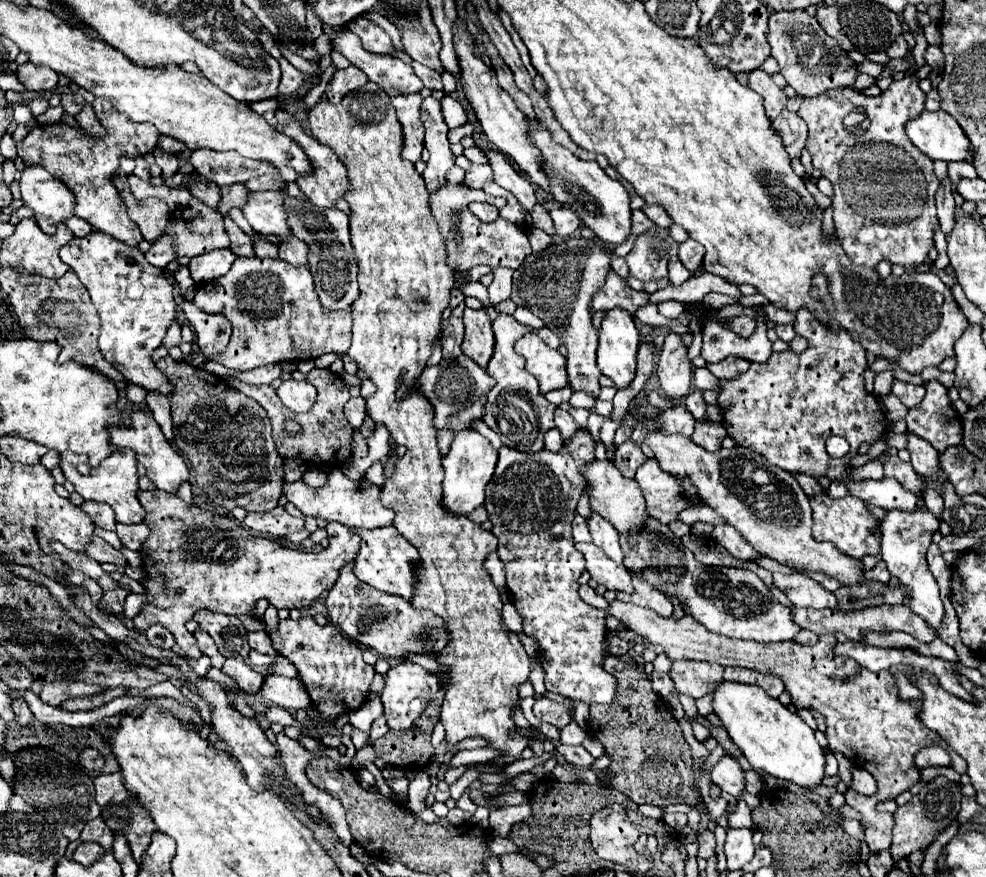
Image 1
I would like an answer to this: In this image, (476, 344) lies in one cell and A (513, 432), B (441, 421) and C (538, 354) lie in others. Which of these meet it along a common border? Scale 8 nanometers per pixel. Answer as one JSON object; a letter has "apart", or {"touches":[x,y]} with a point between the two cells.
{"A":{"touches":[494,344]},"B":{"touches":[474,361]},"C":"apart"}

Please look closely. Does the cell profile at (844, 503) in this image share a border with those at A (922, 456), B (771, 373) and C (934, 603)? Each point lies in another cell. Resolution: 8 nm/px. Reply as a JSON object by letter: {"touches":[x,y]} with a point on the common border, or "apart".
{"A":"apart","B":{"touches":[856,497]},"C":{"touches":[878,540]}}

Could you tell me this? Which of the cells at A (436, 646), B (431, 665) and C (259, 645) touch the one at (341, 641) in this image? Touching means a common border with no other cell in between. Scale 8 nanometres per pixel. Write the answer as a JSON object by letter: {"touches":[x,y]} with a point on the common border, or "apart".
{"A":{"touches":[345,634]},"B":"apart","C":{"touches":[272,643]}}

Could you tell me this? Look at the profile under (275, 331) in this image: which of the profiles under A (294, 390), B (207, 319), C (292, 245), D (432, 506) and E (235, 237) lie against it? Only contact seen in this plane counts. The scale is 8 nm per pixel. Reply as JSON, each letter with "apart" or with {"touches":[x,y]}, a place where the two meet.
{"A":"apart","B":{"touches":[223,315]},"C":{"touches":[291,263]},"D":{"touches":[350,330]},"E":{"touches":[245,257]}}

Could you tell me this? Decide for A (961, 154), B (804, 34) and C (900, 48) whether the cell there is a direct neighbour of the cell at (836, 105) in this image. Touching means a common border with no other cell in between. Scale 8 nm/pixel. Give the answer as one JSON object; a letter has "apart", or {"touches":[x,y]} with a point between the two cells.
{"A":{"touches":[911,141]},"B":{"touches":[827,90]},"C":"apart"}

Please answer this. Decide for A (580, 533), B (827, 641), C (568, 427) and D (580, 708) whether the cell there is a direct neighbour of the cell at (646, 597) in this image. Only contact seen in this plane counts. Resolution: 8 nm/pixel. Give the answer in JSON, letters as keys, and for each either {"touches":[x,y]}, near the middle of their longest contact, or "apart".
{"A":"apart","B":{"touches":[643,607]},"C":"apart","D":"apart"}

